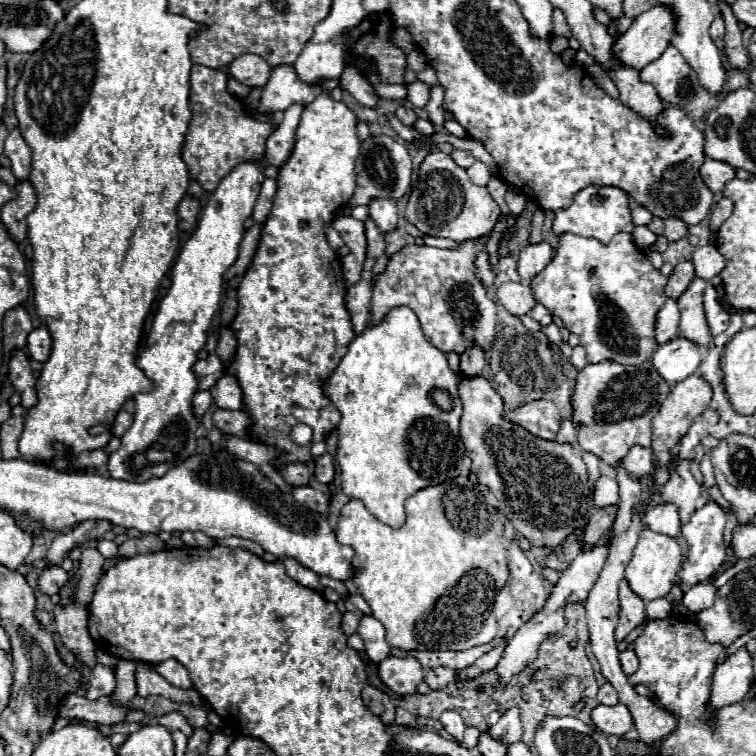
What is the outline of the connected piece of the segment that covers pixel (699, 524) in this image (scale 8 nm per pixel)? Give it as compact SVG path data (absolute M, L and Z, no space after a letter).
M710 502L706 506L702 506L700 510L696 510L692 514L692 518L688 520L688 524L682 526L682 536L688 542L688 558L680 570L680 578L684 584L698 584L698 582L714 576L726 564L728 554L726 554L724 536L722 536L724 524L726 524L726 514L722 512L722 508L716 502Z

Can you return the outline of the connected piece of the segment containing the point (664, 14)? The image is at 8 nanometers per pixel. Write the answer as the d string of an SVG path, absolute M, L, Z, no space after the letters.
M656 4L650 10L634 18L630 30L616 38L614 56L636 70L660 58L670 46L670 38L676 28L676 14L664 4Z

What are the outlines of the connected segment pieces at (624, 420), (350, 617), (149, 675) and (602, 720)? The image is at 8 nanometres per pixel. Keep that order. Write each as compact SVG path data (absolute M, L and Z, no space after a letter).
M618 362L588 364L584 370L578 372L576 388L574 388L574 396L572 396L572 408L574 408L572 422L578 430L580 446L586 452L596 454L600 460L604 460L606 464L616 468L632 446L650 446L652 418L658 414L658 410L668 394L670 394L670 386L668 386L668 382L664 382L664 378L660 378L660 374L652 366L652 362L642 362L640 366L624 366Z
M346 612L346 614L344 614L344 618L342 618L342 630L344 630L348 636L358 630L358 624L360 624L360 620L358 620L358 616L356 616L354 612Z
M140 662L136 666L134 672L136 678L136 686L138 686L138 694L140 696L164 696L176 702L192 702L196 706L200 706L200 694L196 690L180 690L180 688L172 688L160 674L156 674L154 670L150 670L148 664Z
M624 704L594 708L592 722L604 734L616 734L616 736L622 736L632 728L632 716Z

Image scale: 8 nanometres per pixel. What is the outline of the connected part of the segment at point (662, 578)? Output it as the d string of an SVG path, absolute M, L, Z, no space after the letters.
M644 528L640 534L640 542L636 544L636 550L632 554L632 560L626 566L626 580L628 580L630 588L642 600L664 598L664 596L668 596L668 592L674 584L674 578L680 570L680 564L682 564L682 548L678 546L678 542L670 536L664 536L664 534L658 534L658 532Z

